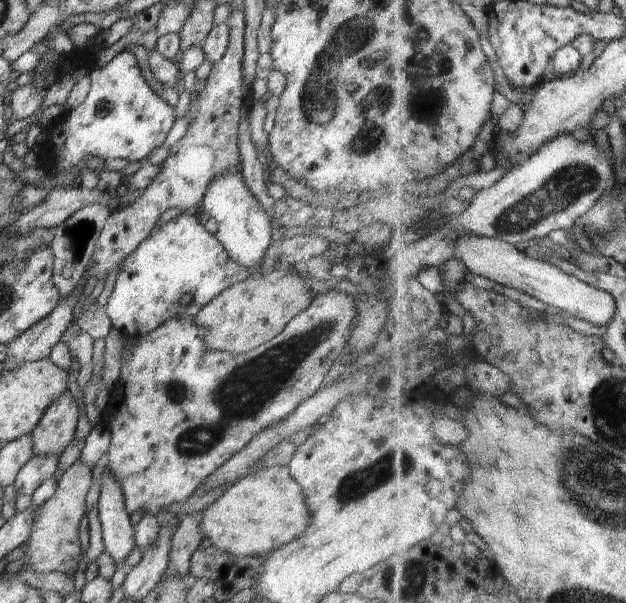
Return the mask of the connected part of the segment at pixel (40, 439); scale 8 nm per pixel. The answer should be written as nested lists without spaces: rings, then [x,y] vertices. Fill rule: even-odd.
[[[65,391],[44,410],[30,432],[35,455],[59,455],[74,437],[78,418],[75,399]]]

